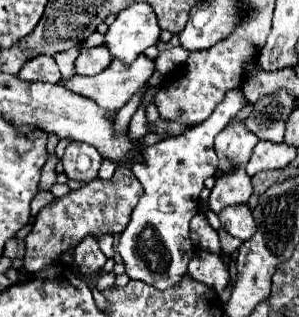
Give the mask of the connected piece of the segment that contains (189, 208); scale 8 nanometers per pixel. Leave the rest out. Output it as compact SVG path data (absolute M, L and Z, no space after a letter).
M242 85L236 89L230 89L230 93L224 97L226 99L220 101L220 105L216 105L216 109L212 111L212 117L208 117L208 121L202 121L200 125L190 127L190 131L184 135L166 137L154 145L144 147L140 153L140 161L132 161L132 165L128 165L132 169L134 177L144 187L144 195L140 197L138 205L134 207L128 227L118 237L118 253L122 255L122 259L126 263L126 273L130 279L140 279L144 283L154 285L156 289L168 289L172 285L178 285L182 275L188 271L186 269L188 261L196 253L196 247L190 241L188 225L190 225L192 217L200 211L198 197L200 197L200 191L204 189L204 179L210 175L216 175L216 151L212 149L212 141L214 141L216 133L220 133L248 103Z

